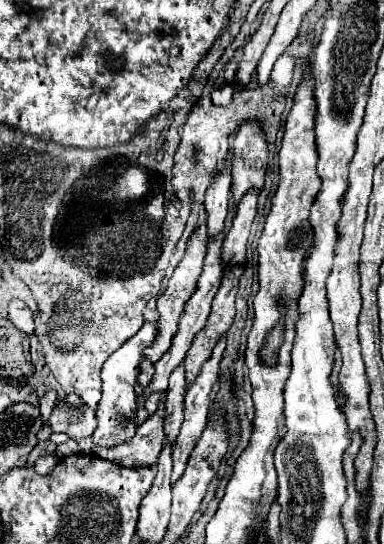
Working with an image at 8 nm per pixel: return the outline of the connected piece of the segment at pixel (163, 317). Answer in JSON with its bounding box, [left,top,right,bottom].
[144,222,208,364]

